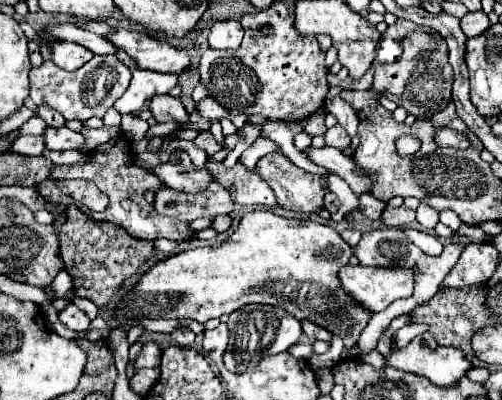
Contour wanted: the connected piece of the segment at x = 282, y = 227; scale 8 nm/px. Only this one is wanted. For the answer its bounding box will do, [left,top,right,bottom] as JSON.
[113,213,373,349]

